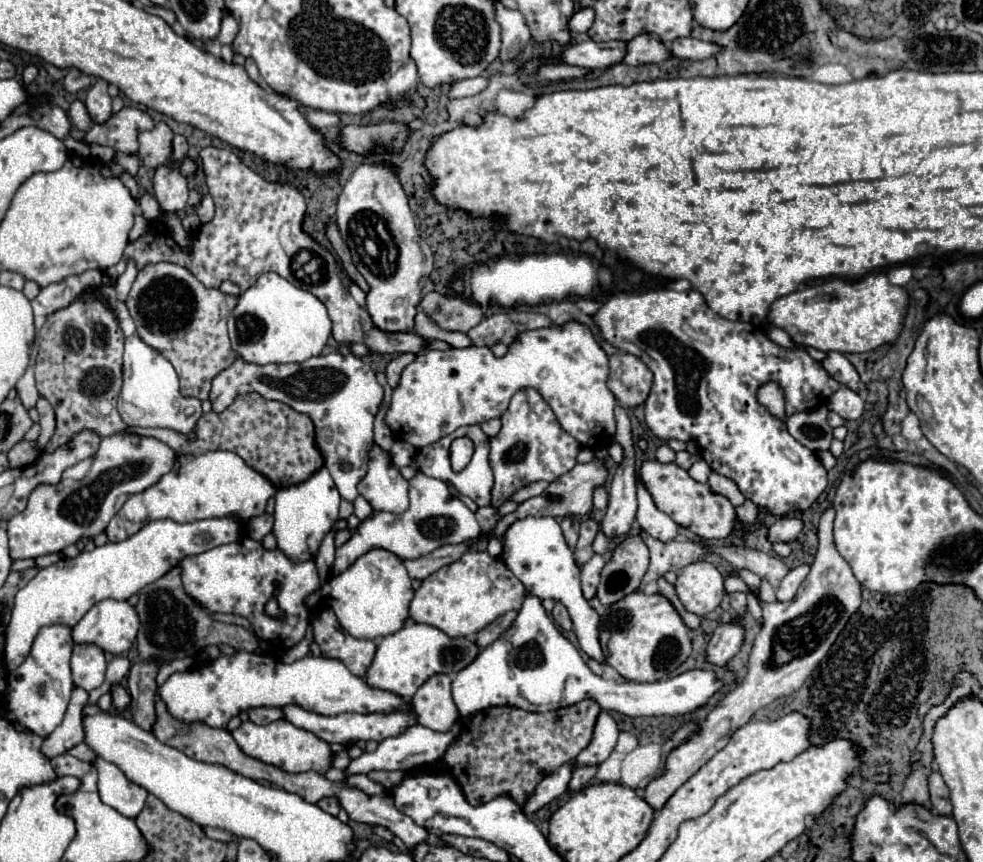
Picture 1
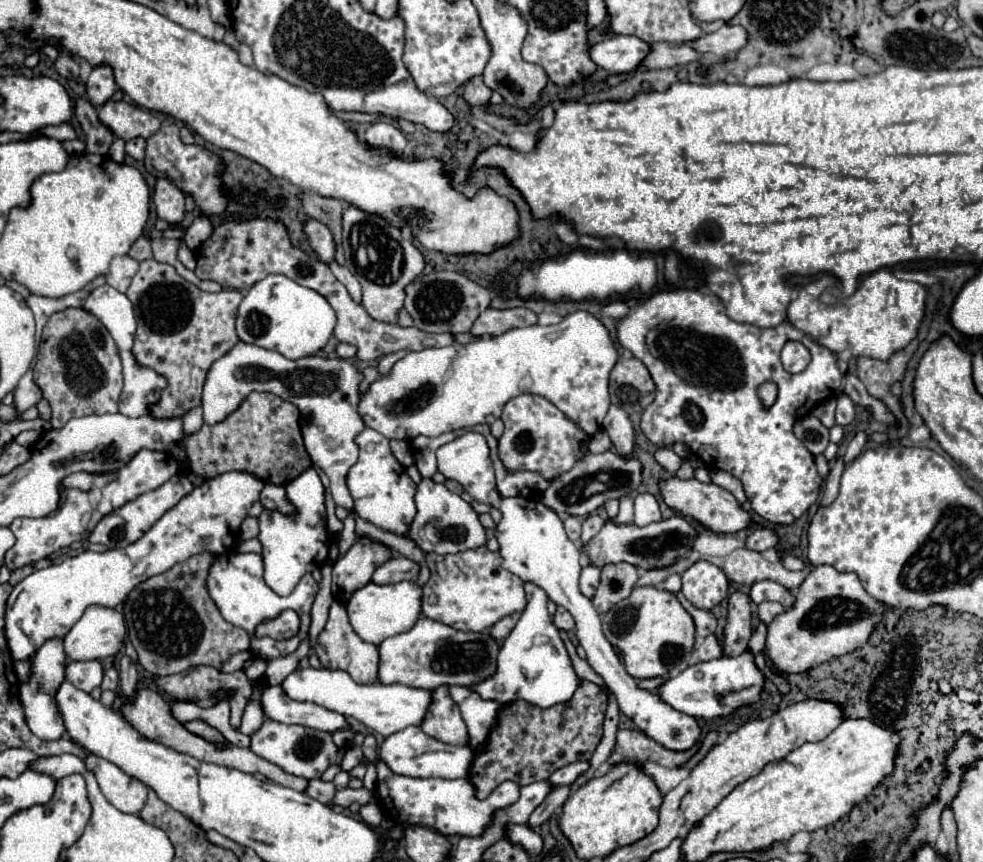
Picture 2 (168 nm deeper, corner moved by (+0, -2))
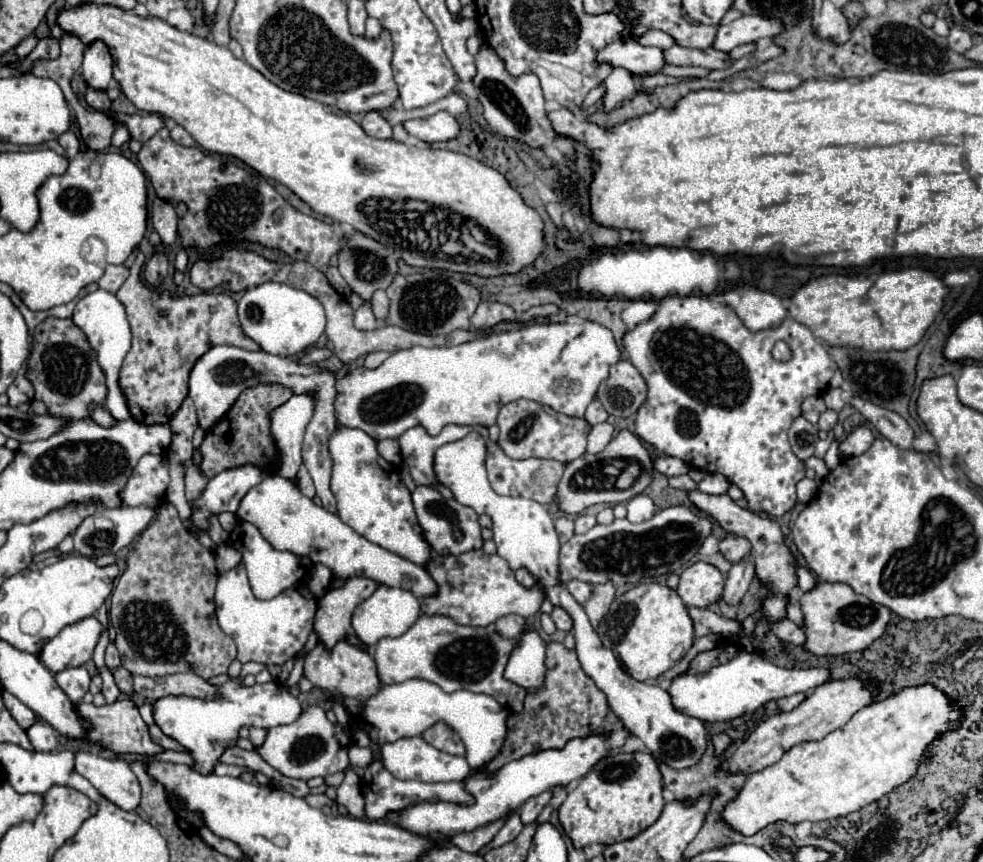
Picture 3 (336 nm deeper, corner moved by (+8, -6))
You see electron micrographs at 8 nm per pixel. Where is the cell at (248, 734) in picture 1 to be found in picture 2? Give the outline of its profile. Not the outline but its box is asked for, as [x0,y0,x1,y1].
[250,720,344,780]

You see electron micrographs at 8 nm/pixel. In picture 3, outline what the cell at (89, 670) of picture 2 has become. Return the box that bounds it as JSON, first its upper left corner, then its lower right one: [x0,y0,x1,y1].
[56,666,90,704]

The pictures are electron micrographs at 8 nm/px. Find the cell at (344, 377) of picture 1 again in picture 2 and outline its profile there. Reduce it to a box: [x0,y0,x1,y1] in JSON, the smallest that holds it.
[202,342,366,512]

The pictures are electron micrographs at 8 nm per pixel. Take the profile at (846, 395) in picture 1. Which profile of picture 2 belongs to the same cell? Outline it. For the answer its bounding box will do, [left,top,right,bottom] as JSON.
[836,394,856,426]

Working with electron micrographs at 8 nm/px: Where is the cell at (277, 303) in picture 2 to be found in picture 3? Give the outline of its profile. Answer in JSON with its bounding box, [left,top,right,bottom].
[238,282,324,356]

